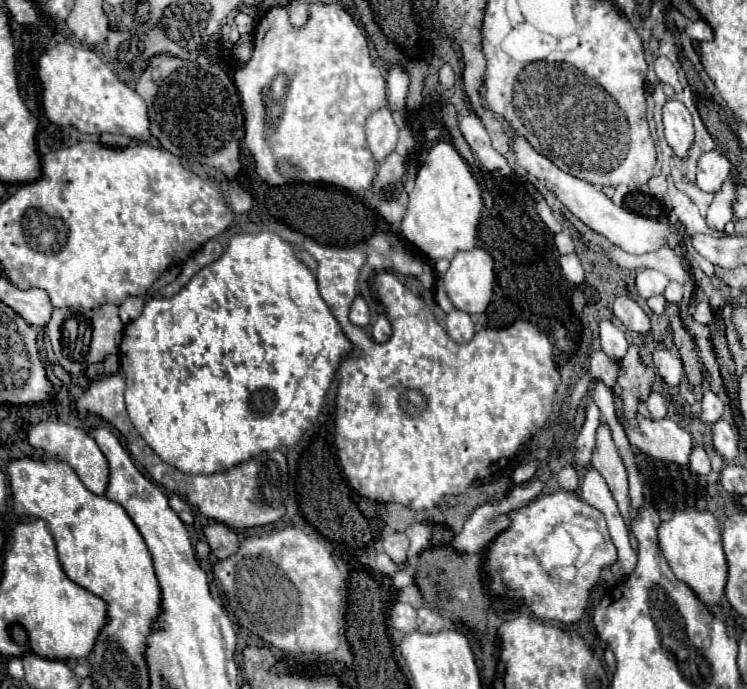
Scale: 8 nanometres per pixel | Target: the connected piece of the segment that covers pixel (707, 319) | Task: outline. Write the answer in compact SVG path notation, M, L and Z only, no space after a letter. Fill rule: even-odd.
M697 303L693 307L693 319L697 323L705 323L705 325L711 325L713 323L713 313L711 313L711 305L709 303Z

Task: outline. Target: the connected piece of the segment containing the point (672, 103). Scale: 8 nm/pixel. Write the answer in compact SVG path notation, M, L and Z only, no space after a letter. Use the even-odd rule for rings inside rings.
M667 99L661 109L661 115L663 115L663 129L669 147L675 151L675 155L687 157L687 151L693 143L691 113L681 101Z

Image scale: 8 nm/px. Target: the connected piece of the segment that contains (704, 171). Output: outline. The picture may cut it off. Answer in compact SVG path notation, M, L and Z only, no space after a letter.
M719 151L701 155L697 165L697 187L705 193L715 193L729 175L729 159Z

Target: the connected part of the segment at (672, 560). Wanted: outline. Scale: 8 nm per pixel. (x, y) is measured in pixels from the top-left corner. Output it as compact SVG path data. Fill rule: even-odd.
M681 509L659 525L659 549L663 551L675 577L687 583L705 605L719 605L725 595L727 561L721 547L721 529L711 511Z

